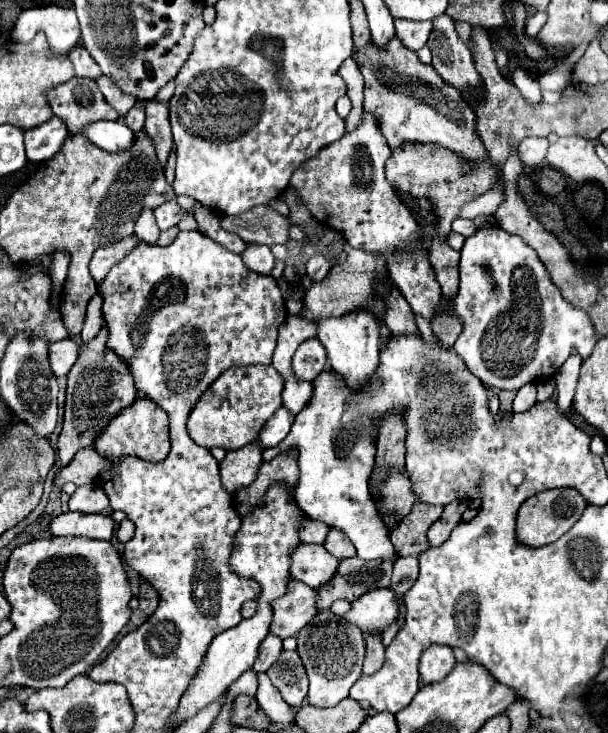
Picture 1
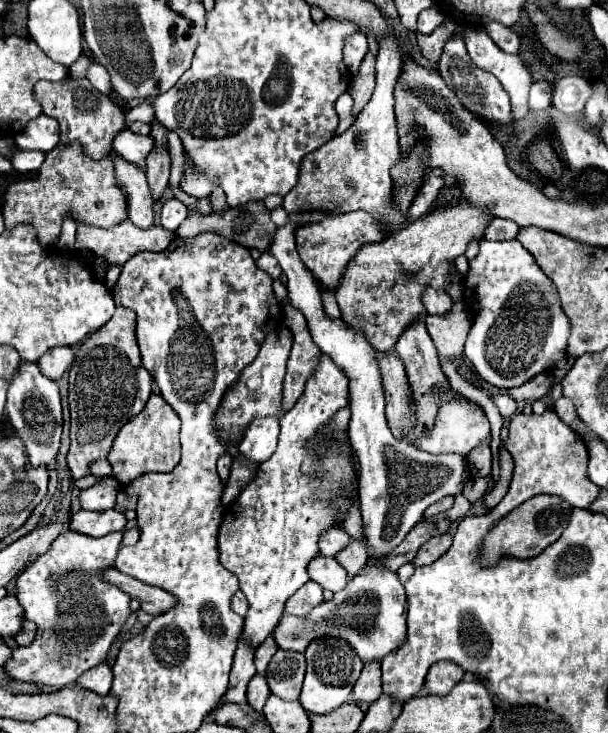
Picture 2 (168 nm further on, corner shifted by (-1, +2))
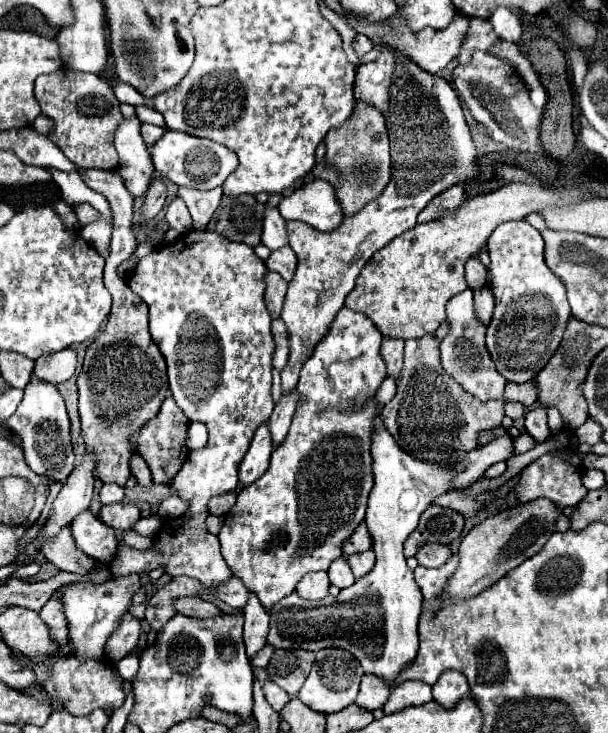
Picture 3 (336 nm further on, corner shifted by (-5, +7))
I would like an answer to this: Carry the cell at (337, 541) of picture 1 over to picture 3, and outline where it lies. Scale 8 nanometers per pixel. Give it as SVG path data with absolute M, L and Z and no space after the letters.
M373 551L355 553L355 555L347 557L347 561L349 561L351 569L353 569L353 575L355 575L357 579L361 579L361 577L365 577L365 575L373 569L373 565L375 565L375 553L373 553Z

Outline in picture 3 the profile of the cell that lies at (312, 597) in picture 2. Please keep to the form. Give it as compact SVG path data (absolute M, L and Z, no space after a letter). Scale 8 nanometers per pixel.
M317 571L317 573L307 573L299 585L297 585L297 593L305 599L323 599L329 593L329 577L325 571Z

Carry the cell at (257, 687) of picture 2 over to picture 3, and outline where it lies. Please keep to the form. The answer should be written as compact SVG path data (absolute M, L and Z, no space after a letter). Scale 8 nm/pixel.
M265 681L263 691L265 691L267 701L271 703L271 707L273 707L277 713L279 713L279 711L289 703L289 699L291 699L279 685L273 685L273 681Z

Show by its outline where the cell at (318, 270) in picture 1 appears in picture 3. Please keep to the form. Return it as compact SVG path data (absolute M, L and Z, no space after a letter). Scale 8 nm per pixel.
M347 307L337 313L327 335L317 343L313 355L301 369L297 385L299 403L285 441L271 453L265 475L251 487L239 491L235 507L223 519L219 531L221 553L233 575L239 577L249 591L255 591L267 609L293 593L303 575L327 571L335 559L343 557L341 545L365 519L367 497L373 487L371 435L375 419L379 417L375 393L387 377L385 361L379 353L381 341L383 335L363 313Z

